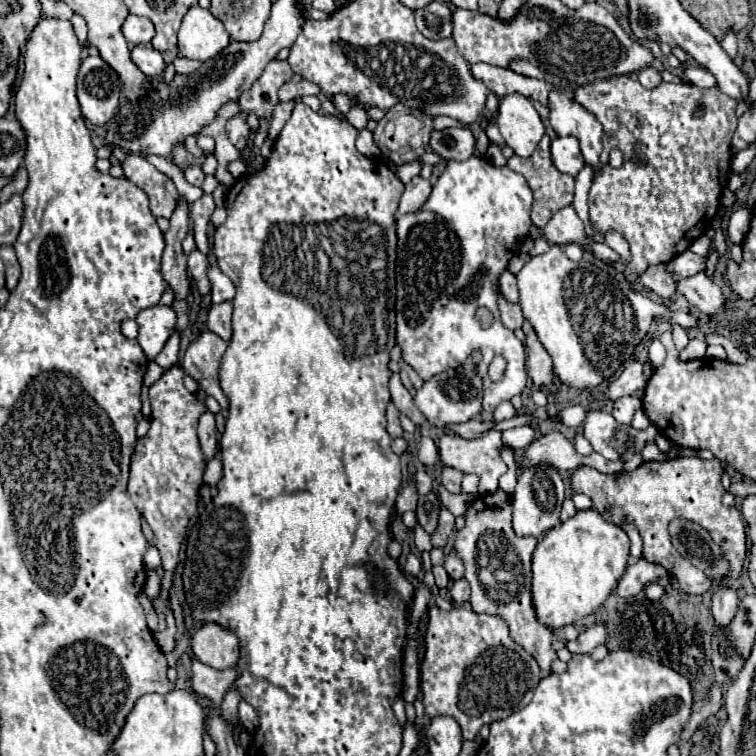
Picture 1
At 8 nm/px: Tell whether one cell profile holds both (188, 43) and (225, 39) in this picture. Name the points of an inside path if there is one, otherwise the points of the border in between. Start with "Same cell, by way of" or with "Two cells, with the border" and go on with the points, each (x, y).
Same cell, by way of (206, 38)

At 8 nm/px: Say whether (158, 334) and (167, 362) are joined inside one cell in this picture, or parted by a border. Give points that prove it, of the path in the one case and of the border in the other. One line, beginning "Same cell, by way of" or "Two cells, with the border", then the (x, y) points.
Two cells, with the border (155, 361), (157, 354), (163, 350), (171, 334), (174, 334), (174, 331), (176, 331)

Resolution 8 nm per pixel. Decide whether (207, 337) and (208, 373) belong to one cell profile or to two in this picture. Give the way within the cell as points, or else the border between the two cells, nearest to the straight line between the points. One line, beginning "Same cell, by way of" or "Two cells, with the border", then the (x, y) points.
Same cell, by way of (209, 355)

